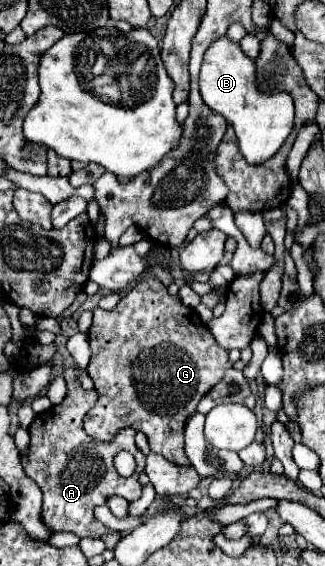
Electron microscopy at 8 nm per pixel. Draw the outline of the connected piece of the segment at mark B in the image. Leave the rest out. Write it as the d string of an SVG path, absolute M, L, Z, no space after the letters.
M227 36L215 40L205 52L199 74L199 90L203 102L213 112L221 114L227 120L227 124L235 130L241 154L249 164L263 164L271 156L275 156L295 128L293 98L287 92L273 92L273 94L261 92L257 82L255 62L249 56L243 56L243 50Z

